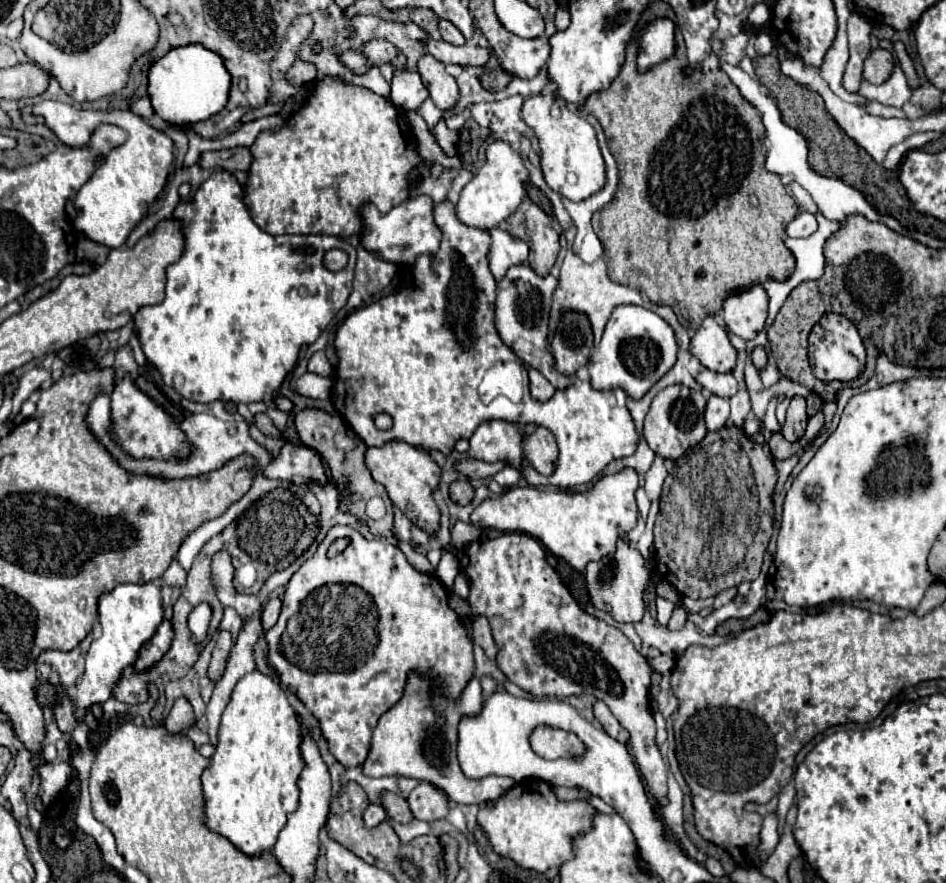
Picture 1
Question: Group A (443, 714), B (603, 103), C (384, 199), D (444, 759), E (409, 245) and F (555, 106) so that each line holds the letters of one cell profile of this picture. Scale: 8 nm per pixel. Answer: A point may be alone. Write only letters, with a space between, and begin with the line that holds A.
A D
B
C
E
F

